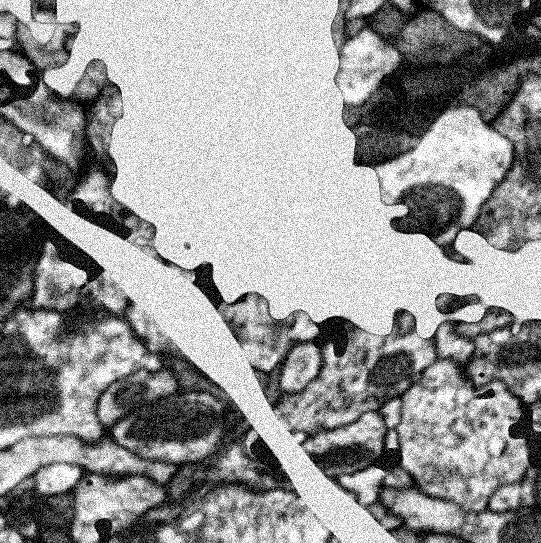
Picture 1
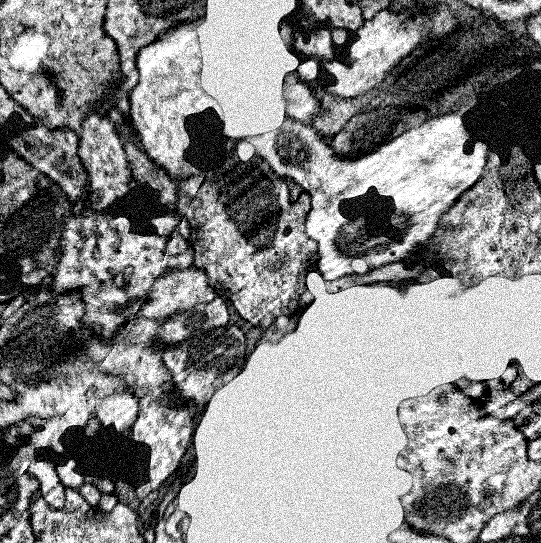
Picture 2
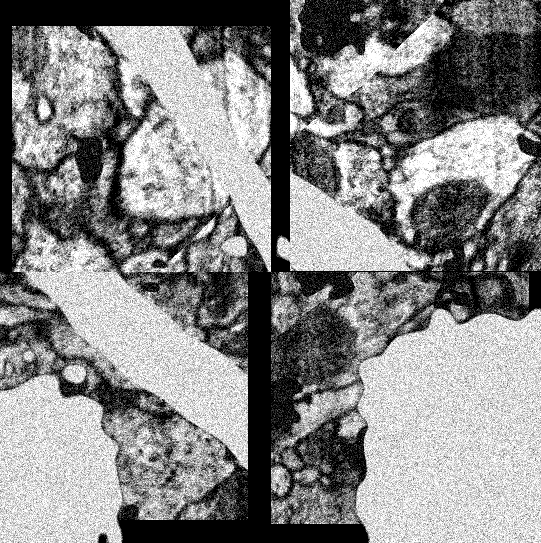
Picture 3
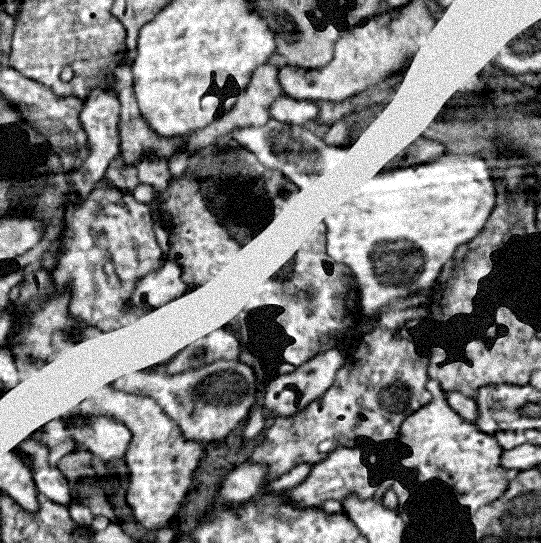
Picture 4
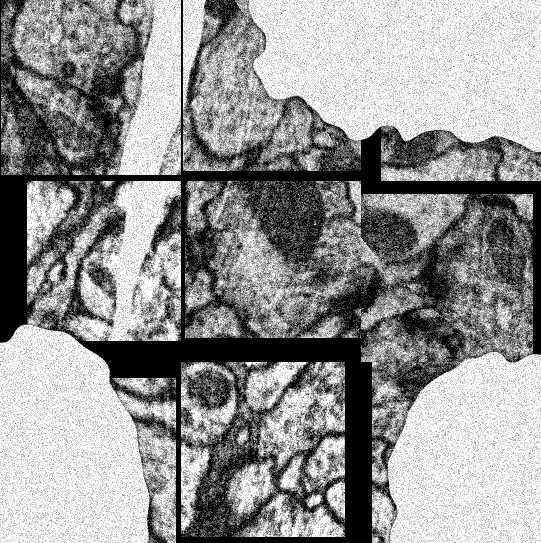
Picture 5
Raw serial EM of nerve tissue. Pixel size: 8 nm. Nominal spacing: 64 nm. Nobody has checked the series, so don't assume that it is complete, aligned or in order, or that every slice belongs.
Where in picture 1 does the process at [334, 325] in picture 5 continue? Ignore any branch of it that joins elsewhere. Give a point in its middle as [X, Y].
[304, 364]

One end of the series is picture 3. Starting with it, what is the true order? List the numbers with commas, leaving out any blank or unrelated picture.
3, 1, 2, 4, 5

